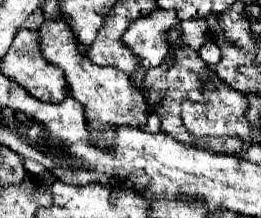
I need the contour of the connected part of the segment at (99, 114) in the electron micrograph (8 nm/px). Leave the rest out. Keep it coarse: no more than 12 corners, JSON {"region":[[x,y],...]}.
{"region":[[61,20],[39,26],[43,58],[65,72],[89,130],[111,146],[113,126],[147,122],[127,74],[81,56]]}

